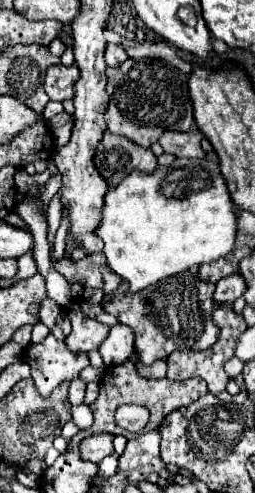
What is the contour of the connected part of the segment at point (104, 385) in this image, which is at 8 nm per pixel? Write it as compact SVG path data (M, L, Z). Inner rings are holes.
M124 362L124 364L118 364L118 366L110 366L102 380L100 380L100 396L96 398L96 402L90 404L92 412L94 412L94 426L88 428L88 430L82 430L76 438L82 440L86 436L92 436L92 434L100 434L100 432L107 432L113 434L124 434L128 440L130 438L138 438L138 434L130 434L130 432L120 432L115 421L116 408L122 406L122 404L138 404L138 406L144 406L148 408L150 412L150 422L146 424L146 432L148 430L156 430L160 426L160 422L164 420L164 416L168 412L172 412L174 408L182 408L182 406L188 406L192 402L196 402L198 398L202 398L204 394L208 392L208 386L202 378L190 378L190 380L182 380L182 382L172 382L168 378L162 378L162 380L146 380L142 376L138 376L136 372L136 366L132 362Z

